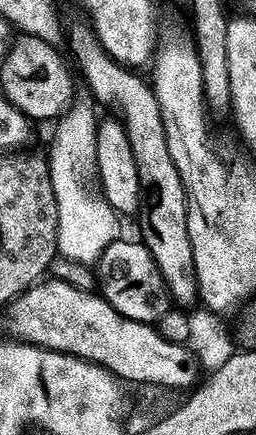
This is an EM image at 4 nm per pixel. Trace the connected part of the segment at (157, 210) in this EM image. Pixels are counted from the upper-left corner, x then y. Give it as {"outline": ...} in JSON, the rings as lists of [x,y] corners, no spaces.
{"outline":[[[73,23],[71,43],[79,53],[79,63],[88,81],[91,97],[99,104],[114,105],[128,130],[129,146],[137,164],[136,187],[140,215],[134,221],[132,240],[147,252],[154,273],[157,307],[168,316],[176,315],[191,326],[191,320],[204,308],[200,283],[194,269],[192,246],[186,230],[185,192],[166,148],[160,108],[151,85],[135,71],[109,57],[87,23]]]}

